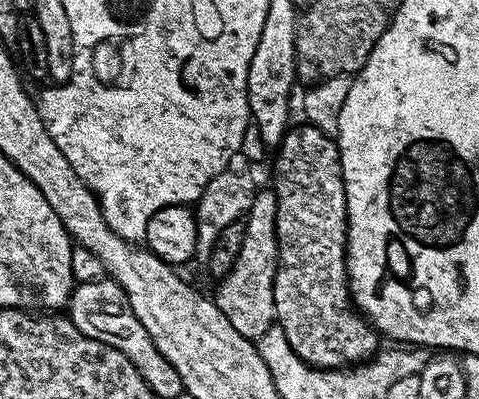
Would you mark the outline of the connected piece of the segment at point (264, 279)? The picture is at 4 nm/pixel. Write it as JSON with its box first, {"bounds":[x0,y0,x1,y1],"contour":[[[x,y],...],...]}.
{"bounds":[216,191,278,342],"contour":[[[259,191],[248,214],[248,232],[244,247],[228,275],[217,282],[216,300],[220,311],[248,340],[257,342],[270,326],[275,324],[274,280],[278,270],[278,236],[276,235],[276,215],[278,196],[272,191]]]}

